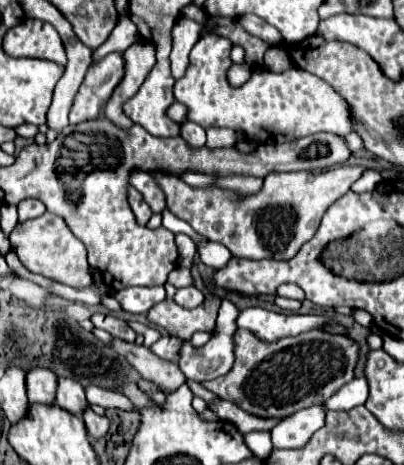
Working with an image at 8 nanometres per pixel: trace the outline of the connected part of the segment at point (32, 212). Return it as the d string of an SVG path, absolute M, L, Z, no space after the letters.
M27 198L23 202L19 202L19 222L25 222L25 220L31 220L31 218L37 218L41 214L45 214L45 206L43 202L35 200L35 198Z

